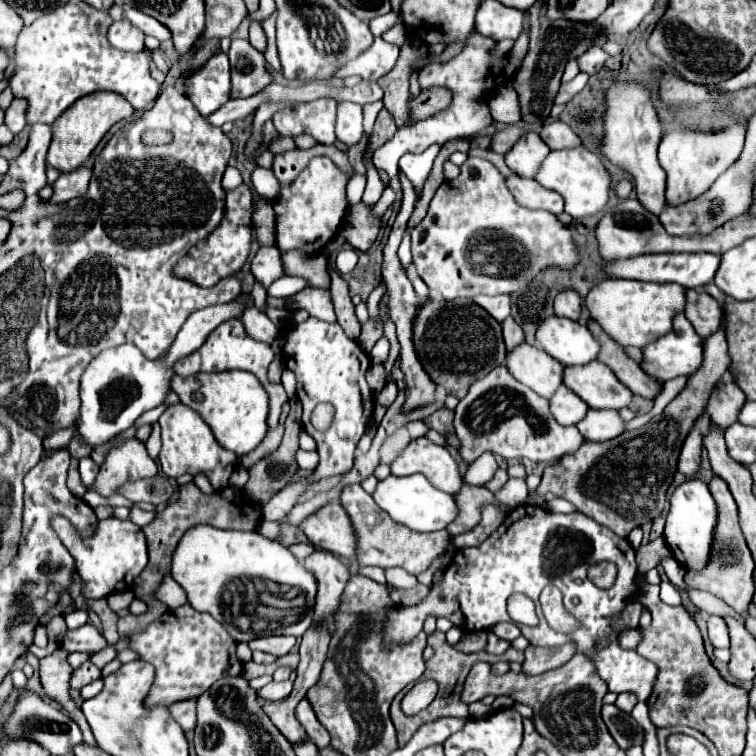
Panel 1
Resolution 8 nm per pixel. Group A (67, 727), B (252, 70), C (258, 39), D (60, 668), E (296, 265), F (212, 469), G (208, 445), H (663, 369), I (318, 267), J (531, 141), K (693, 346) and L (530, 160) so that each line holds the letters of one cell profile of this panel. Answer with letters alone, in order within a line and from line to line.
A
B
C
D
E I
F G
H K
J L

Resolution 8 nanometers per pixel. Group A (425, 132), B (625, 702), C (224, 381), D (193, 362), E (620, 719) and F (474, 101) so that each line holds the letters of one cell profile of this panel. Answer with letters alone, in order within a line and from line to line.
A F
B
C
D
E

